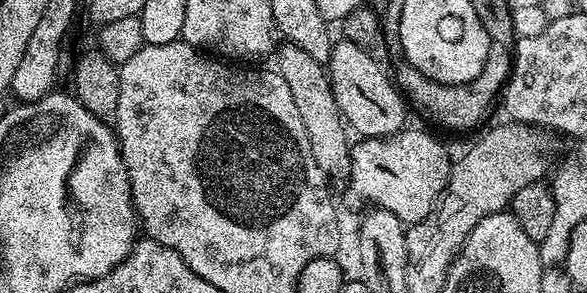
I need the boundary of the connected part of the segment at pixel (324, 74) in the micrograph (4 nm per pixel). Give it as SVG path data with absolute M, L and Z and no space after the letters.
M283 42L281 46L276 51L276 56L278 55L276 70L280 77L284 77L284 81L288 81L292 101L296 101L300 121L304 121L304 130L308 132L308 145L312 145L312 157L316 157L316 165L320 165L327 180L345 180L350 174L352 139L340 109L336 105L327 68L323 64L312 61L312 57L304 53L304 49L294 47L288 42Z

